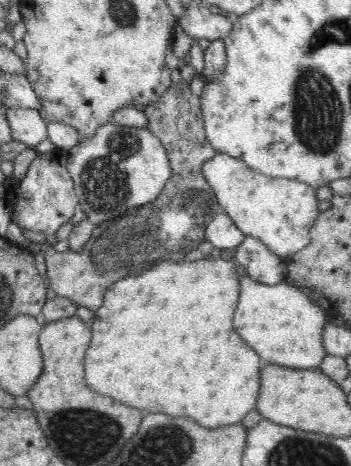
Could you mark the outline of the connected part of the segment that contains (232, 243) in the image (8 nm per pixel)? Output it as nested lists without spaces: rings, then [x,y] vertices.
[[[221,210],[214,212],[213,218],[204,224],[201,235],[212,243],[213,248],[222,250],[225,255],[234,253],[245,239],[244,233]]]

